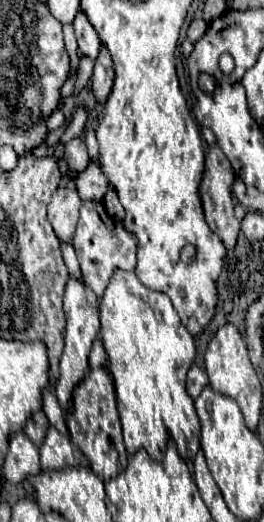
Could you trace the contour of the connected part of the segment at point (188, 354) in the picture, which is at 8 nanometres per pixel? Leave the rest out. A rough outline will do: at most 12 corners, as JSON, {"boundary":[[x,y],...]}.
{"boundary":[[116,269],[100,341],[126,451],[186,461],[196,349],[164,293]]}

